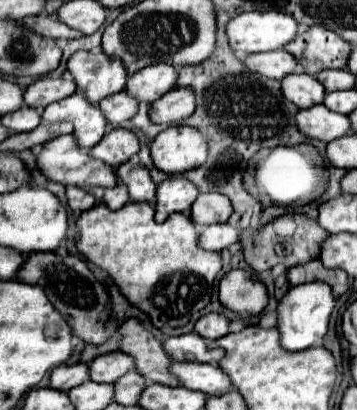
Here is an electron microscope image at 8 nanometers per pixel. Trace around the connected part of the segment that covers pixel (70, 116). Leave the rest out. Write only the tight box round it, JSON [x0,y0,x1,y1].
[44,94,106,148]

